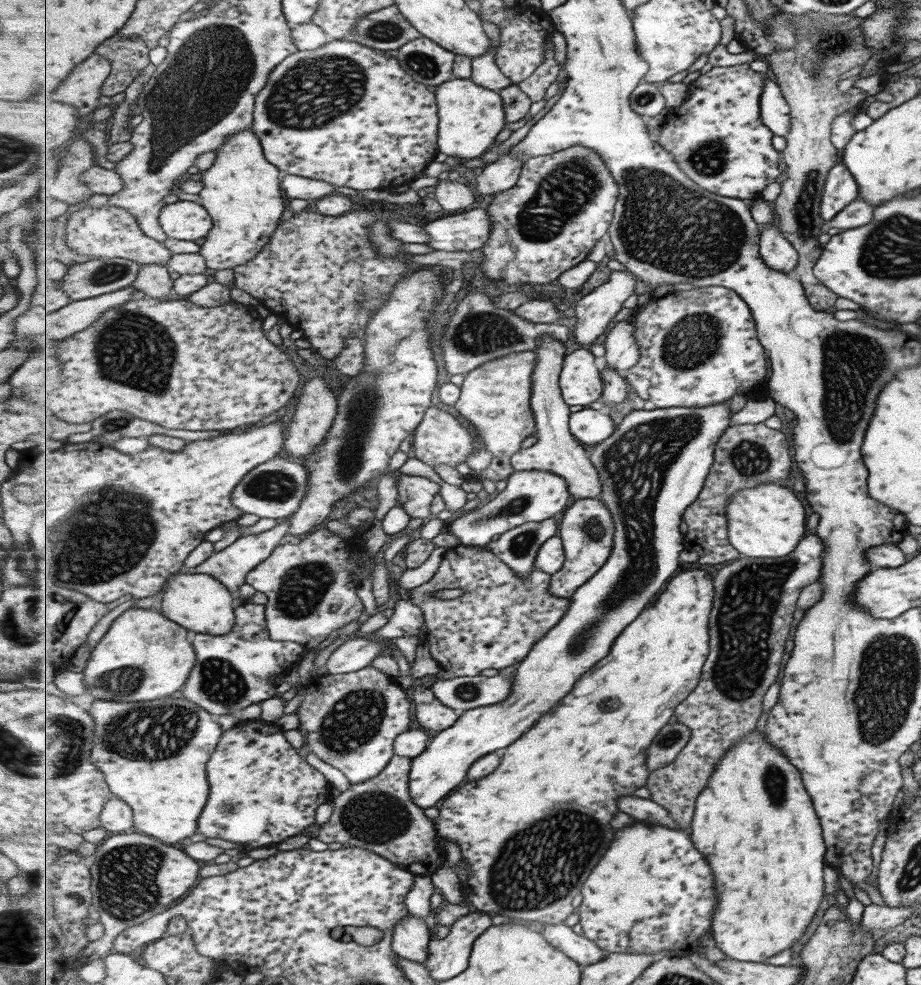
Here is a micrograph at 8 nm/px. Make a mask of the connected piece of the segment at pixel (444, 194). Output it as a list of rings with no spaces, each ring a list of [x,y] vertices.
[[[462,180],[439,181],[435,188],[436,201],[442,206],[443,210],[451,213],[461,213],[461,210],[471,208],[475,202],[480,200],[474,188]]]

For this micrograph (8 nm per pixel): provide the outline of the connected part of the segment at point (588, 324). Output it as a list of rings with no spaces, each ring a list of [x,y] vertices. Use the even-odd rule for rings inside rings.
[[[612,272],[609,281],[599,285],[589,294],[581,298],[576,305],[574,312],[575,320],[570,322],[574,329],[574,338],[581,346],[591,346],[593,342],[597,342],[599,336],[603,336],[609,328],[609,324],[615,320],[617,313],[625,306],[625,300],[629,296],[633,296],[637,290],[637,276],[631,272]]]

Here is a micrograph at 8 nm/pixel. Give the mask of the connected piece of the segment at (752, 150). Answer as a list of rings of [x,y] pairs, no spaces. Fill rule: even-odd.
[[[749,63],[735,66],[715,66],[706,68],[703,73],[689,84],[689,98],[677,108],[669,108],[664,132],[658,142],[683,164],[687,172],[699,186],[708,192],[729,199],[754,200],[761,192],[777,182],[781,176],[779,164],[783,160],[781,152],[773,148],[775,135],[765,123],[761,112],[761,96],[765,90],[767,74],[751,70]]]

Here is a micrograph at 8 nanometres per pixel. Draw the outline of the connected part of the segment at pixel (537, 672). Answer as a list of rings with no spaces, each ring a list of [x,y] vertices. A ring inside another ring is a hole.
[[[723,404],[706,408],[657,408],[635,410],[629,413],[617,427],[617,432],[605,442],[589,448],[591,461],[601,475],[603,494],[601,500],[607,504],[615,519],[615,542],[607,564],[599,570],[571,598],[569,612],[563,621],[553,628],[520,663],[514,678],[512,695],[499,704],[473,708],[461,713],[451,728],[435,734],[427,751],[412,759],[410,772],[410,794],[421,808],[433,808],[441,800],[457,790],[467,779],[471,765],[483,756],[503,752],[511,744],[527,734],[537,720],[551,710],[559,700],[567,696],[583,674],[591,671],[595,664],[605,659],[619,639],[645,608],[658,599],[675,572],[681,566],[681,552],[686,549],[686,537],[681,534],[681,522],[687,509],[702,494],[711,469],[719,438],[731,427],[731,410]]]

